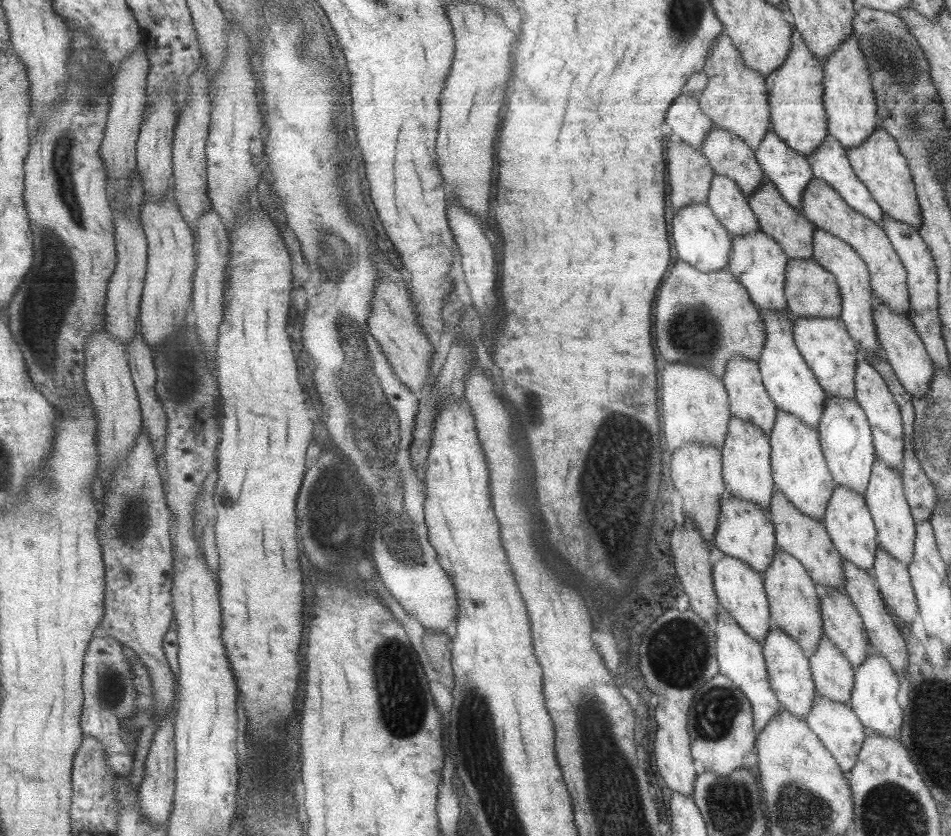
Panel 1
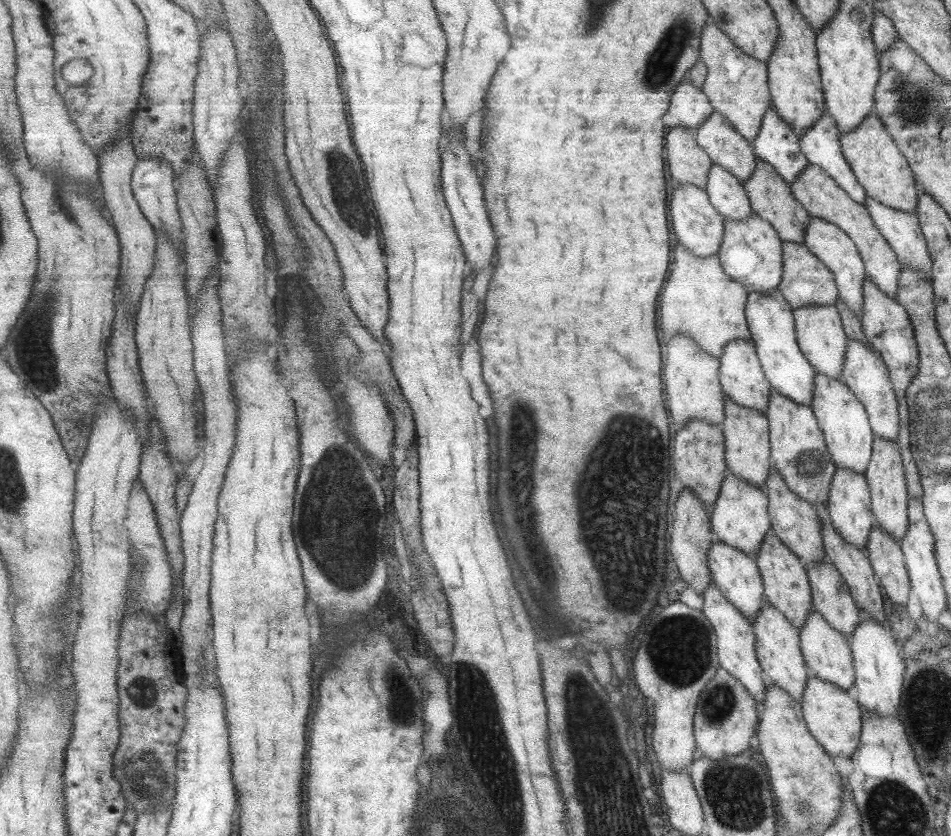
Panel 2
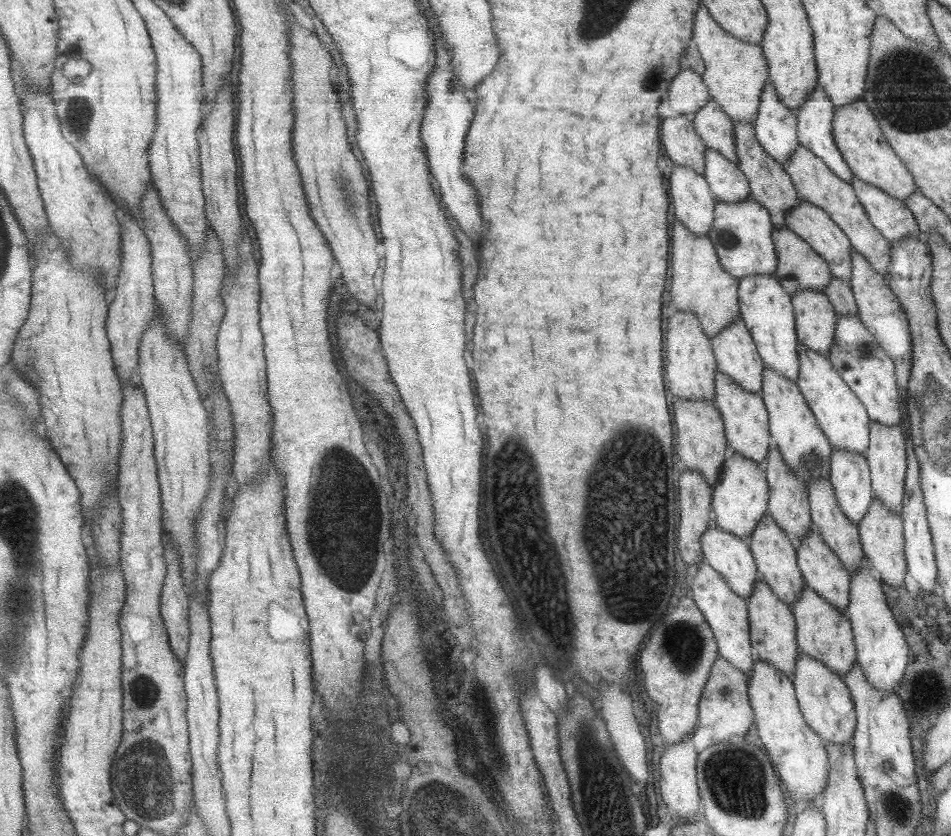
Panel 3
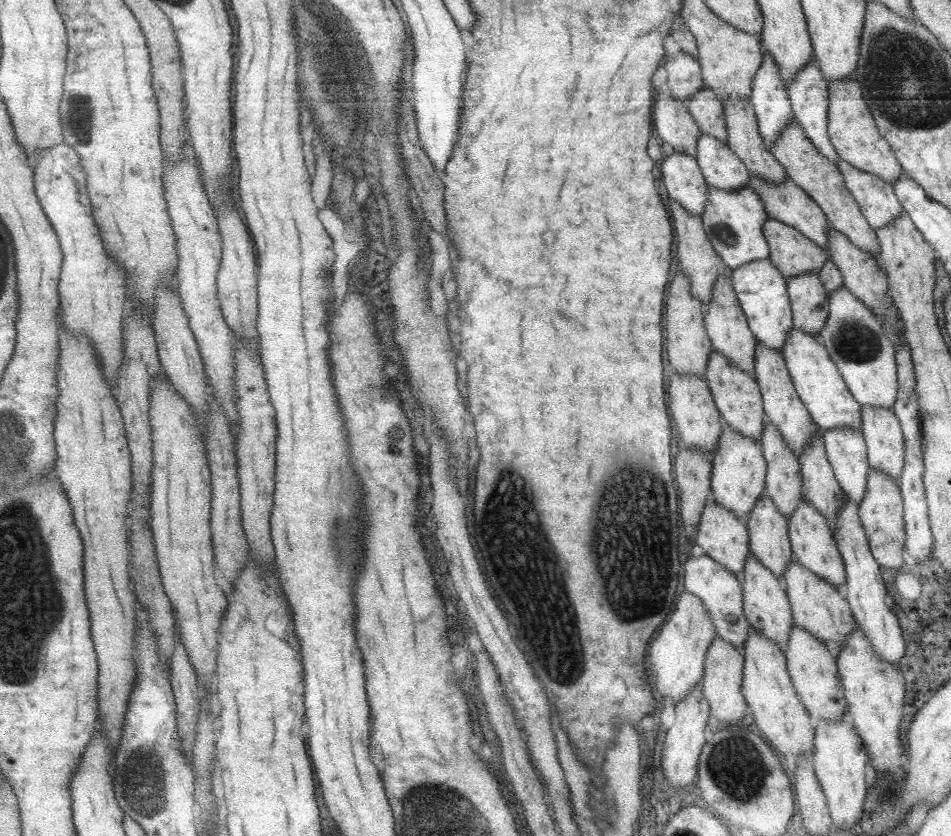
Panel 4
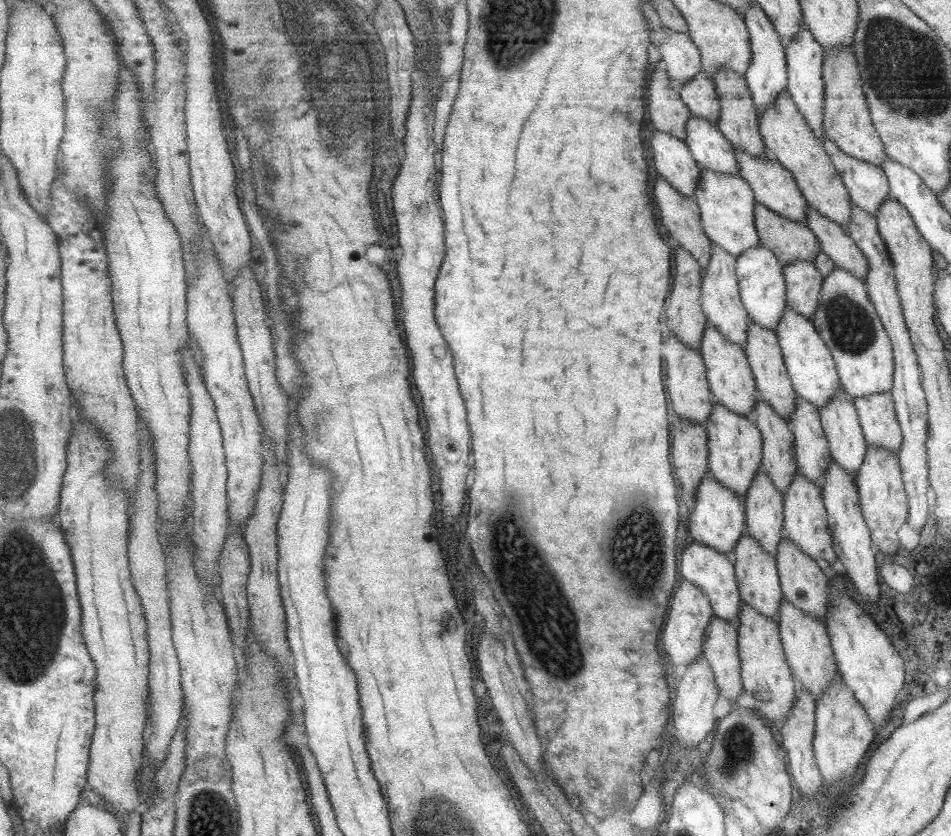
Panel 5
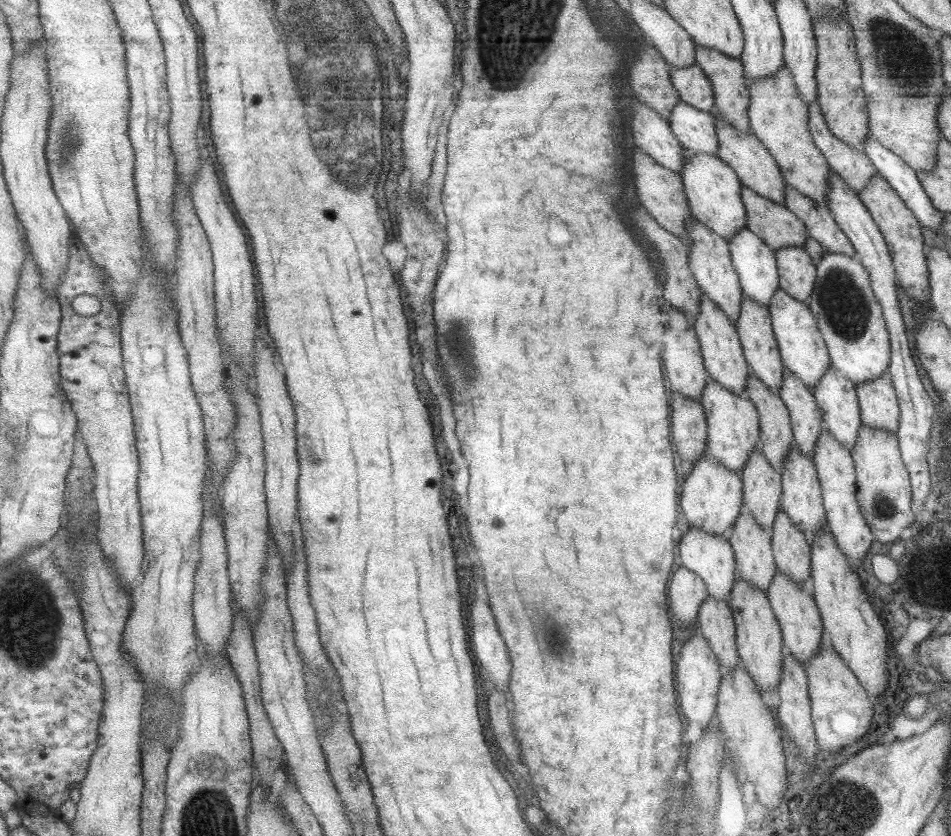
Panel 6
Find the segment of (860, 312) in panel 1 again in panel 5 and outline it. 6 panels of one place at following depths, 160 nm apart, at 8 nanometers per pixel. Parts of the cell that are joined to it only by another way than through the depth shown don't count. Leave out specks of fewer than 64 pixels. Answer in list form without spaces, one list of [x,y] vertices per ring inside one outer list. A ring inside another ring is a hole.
[[[734,148],[734,150],[738,176],[751,187],[754,200],[761,203],[765,208],[772,210],[781,218],[804,224],[806,200],[801,196],[790,172],[781,167],[772,157],[769,160],[751,158],[751,154],[745,154],[737,148]]]

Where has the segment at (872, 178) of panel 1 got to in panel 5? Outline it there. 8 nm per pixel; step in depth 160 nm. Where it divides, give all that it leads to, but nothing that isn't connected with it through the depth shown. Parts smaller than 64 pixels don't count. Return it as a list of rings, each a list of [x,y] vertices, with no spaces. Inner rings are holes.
[[[852,45],[824,51],[822,79],[824,82],[824,103],[822,129],[841,153],[873,166],[881,166],[887,158],[883,143],[878,137],[870,119],[867,101],[862,91],[860,72]]]

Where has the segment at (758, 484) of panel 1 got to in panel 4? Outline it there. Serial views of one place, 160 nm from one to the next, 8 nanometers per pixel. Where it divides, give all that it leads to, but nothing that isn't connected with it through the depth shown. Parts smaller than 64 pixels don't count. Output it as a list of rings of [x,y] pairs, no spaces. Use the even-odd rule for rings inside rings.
[[[712,348],[708,354],[704,379],[723,424],[747,438],[759,440],[761,431],[765,427],[766,418],[762,407],[761,393],[754,375],[743,372],[738,366],[730,364],[721,353]]]

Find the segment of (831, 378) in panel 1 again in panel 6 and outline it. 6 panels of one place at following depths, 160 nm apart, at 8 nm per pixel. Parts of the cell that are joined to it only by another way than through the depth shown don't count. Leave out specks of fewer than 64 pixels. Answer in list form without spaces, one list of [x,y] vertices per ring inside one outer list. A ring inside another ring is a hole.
[[[786,246],[774,251],[778,286],[795,300],[807,302],[816,279],[816,265],[804,247]]]

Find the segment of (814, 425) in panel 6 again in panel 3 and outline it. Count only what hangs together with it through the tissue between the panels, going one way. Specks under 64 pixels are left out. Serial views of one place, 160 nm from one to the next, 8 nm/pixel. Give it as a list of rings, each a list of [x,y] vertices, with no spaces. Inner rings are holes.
[[[827,477],[809,481],[806,484],[806,489],[808,490],[810,521],[813,528],[821,535],[822,541],[831,549],[831,552],[841,561],[842,566],[851,574],[858,569],[856,566],[863,556],[858,525],[847,520],[845,514],[842,513],[834,495],[833,487]]]

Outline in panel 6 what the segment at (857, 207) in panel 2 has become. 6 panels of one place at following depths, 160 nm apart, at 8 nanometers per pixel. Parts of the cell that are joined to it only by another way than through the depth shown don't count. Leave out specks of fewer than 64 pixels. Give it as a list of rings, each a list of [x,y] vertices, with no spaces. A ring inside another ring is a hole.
[[[783,64],[780,69],[761,80],[749,81],[746,85],[748,90],[748,128],[761,142],[762,146],[773,157],[777,167],[783,175],[785,183],[791,188],[798,190],[814,201],[823,201],[826,204],[826,185],[829,176],[827,162],[821,152],[813,144],[808,131],[807,103],[799,96],[797,87],[794,85],[789,69]]]

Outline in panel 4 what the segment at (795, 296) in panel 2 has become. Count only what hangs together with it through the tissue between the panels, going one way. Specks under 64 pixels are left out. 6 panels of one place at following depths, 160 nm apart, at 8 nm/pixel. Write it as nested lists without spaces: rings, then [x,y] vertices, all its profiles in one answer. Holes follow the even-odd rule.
[[[767,218],[761,225],[763,238],[768,244],[768,259],[786,280],[803,273],[816,273],[828,259],[827,253],[811,239],[803,236],[798,230],[773,218]]]

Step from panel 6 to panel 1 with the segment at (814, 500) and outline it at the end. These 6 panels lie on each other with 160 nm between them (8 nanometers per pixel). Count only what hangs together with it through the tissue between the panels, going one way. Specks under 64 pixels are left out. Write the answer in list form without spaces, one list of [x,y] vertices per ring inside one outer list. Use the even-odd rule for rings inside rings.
[[[819,588],[819,606],[825,638],[839,649],[843,658],[855,668],[861,666],[867,652],[868,637],[862,618],[844,591]]]

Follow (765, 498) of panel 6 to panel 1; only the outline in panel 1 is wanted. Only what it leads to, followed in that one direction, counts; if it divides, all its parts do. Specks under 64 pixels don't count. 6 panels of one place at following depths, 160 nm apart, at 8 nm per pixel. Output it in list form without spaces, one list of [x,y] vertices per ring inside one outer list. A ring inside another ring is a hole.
[[[777,546],[774,548],[772,561],[761,575],[772,620],[771,627],[785,631],[789,638],[793,638],[793,642],[797,642],[804,656],[809,658],[824,635],[817,584],[796,558]]]

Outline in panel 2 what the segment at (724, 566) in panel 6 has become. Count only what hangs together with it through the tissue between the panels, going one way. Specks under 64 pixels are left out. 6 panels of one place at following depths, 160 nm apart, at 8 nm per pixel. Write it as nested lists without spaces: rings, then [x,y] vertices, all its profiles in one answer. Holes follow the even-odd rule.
[[[711,582],[702,590],[701,612],[710,622],[716,639],[716,654],[718,668],[725,669],[733,678],[736,678],[747,694],[756,702],[763,702],[767,681],[765,674],[759,667],[755,657],[755,636],[751,627],[751,620],[744,617],[718,590],[717,585]]]

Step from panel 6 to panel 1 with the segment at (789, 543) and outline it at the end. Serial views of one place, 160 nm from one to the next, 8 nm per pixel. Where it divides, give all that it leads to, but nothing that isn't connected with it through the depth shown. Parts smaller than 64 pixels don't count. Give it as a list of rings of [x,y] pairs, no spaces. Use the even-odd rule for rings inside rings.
[[[821,636],[817,648],[808,658],[816,695],[829,702],[849,705],[854,681],[853,667],[841,656],[829,638]]]

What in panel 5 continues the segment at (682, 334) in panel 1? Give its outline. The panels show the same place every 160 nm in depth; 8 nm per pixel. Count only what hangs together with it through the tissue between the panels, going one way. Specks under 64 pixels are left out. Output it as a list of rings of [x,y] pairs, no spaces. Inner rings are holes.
[[[659,175],[655,178],[655,184],[651,186],[651,198],[653,198],[654,208],[657,208],[659,222],[666,228],[668,236],[678,242],[679,246],[686,250],[704,271],[711,252],[711,242],[703,232],[697,203],[693,198],[684,197],[681,193],[678,193]]]

